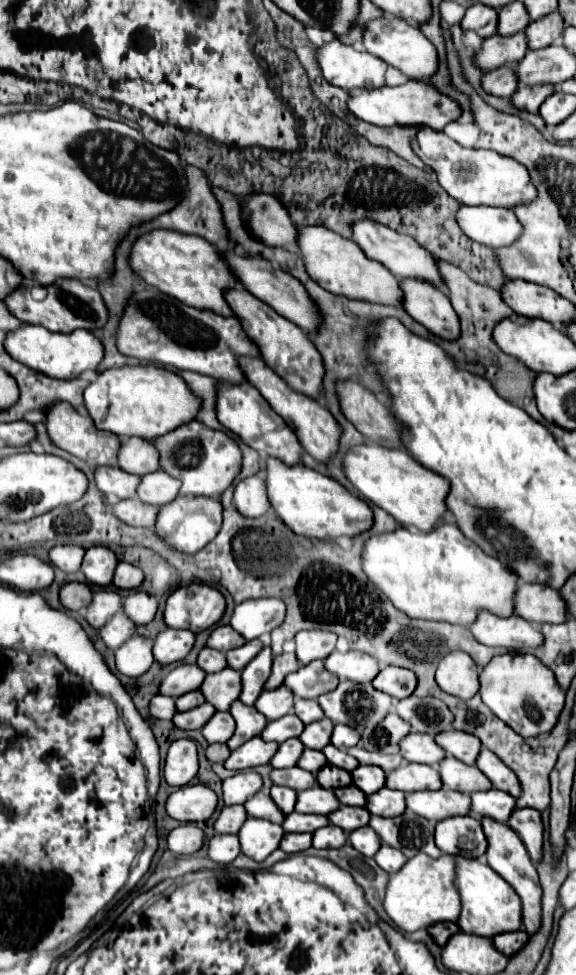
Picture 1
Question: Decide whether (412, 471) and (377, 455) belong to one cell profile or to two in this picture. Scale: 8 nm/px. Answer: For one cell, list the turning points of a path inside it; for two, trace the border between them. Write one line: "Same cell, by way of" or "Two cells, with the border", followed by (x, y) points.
Same cell, by way of (396, 458)

